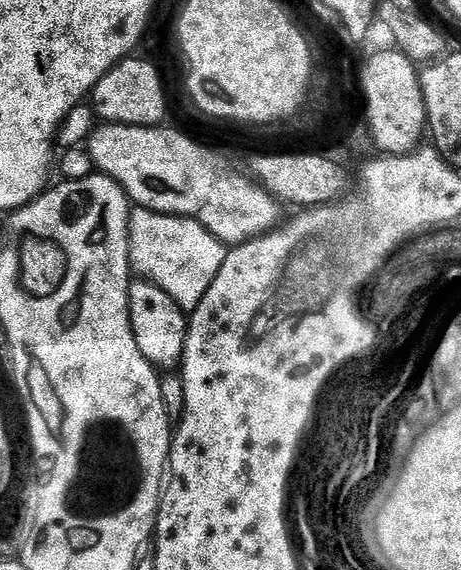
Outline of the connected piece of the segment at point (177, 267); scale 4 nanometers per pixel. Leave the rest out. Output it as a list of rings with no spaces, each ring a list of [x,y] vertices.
[[[137,208],[129,216],[129,265],[138,279],[155,284],[175,300],[180,310],[192,312],[207,296],[207,288],[219,276],[227,253],[226,243],[221,242],[203,224],[193,218],[182,218],[179,214],[161,214],[158,210]]]

